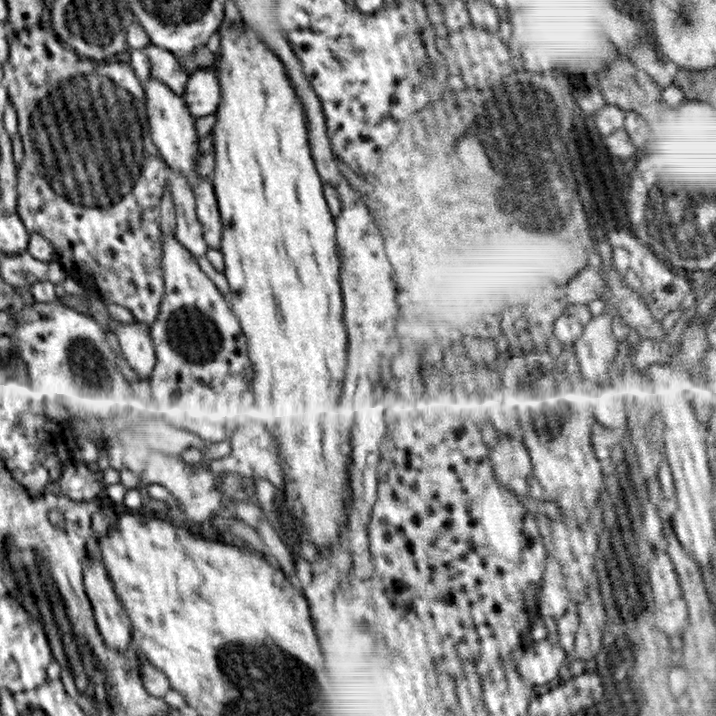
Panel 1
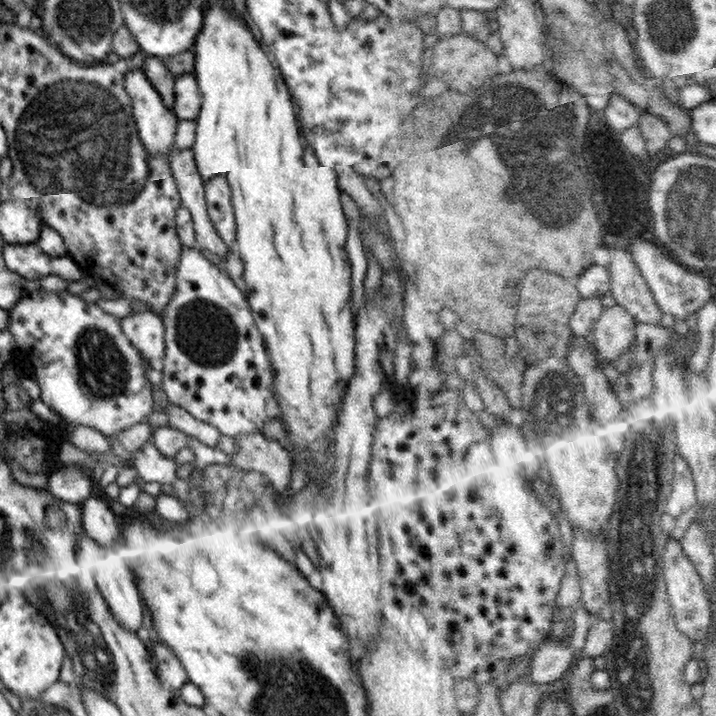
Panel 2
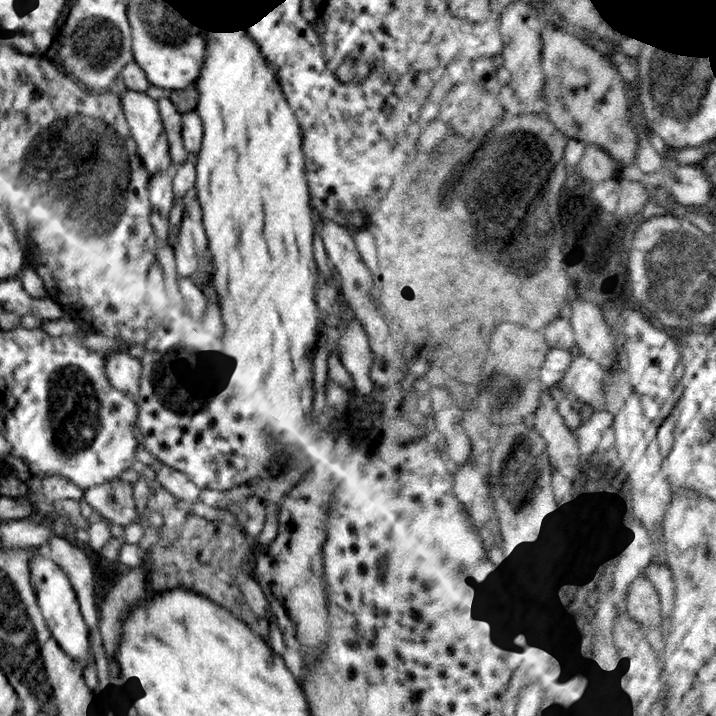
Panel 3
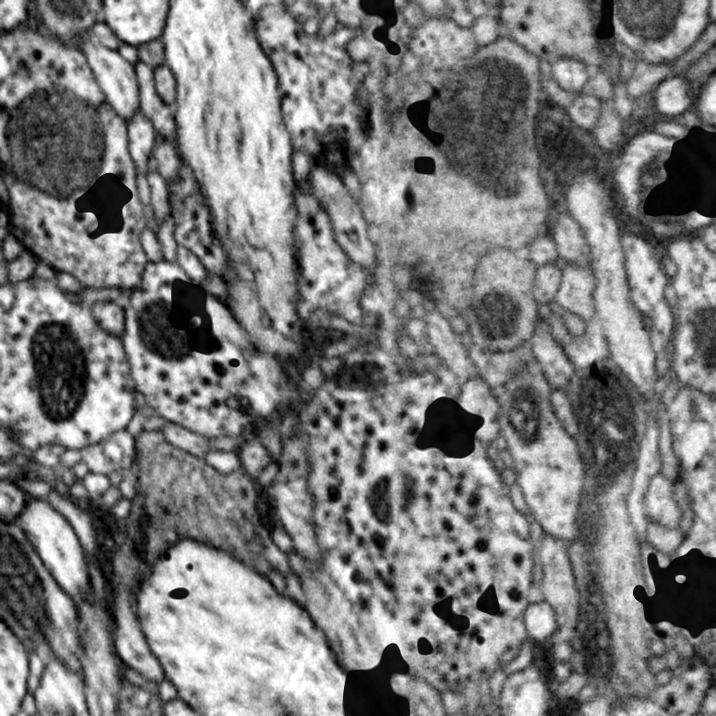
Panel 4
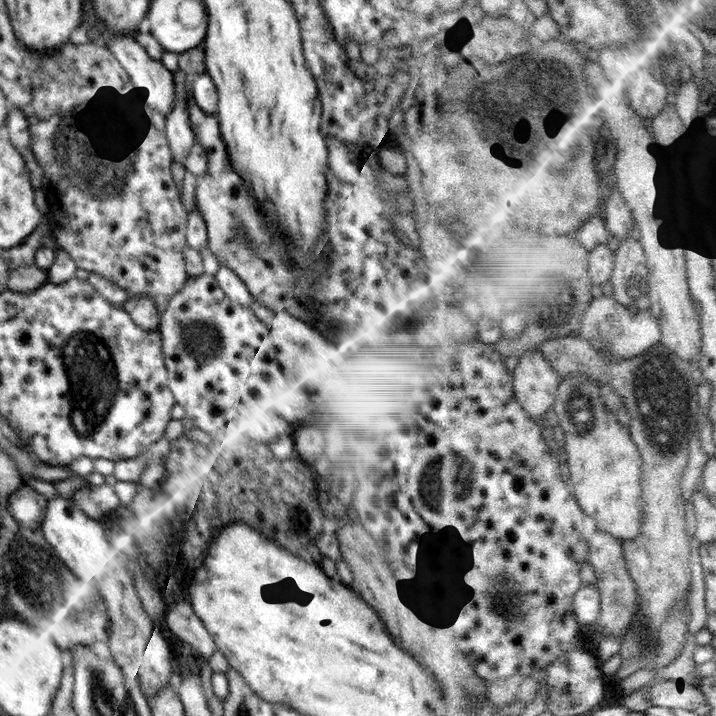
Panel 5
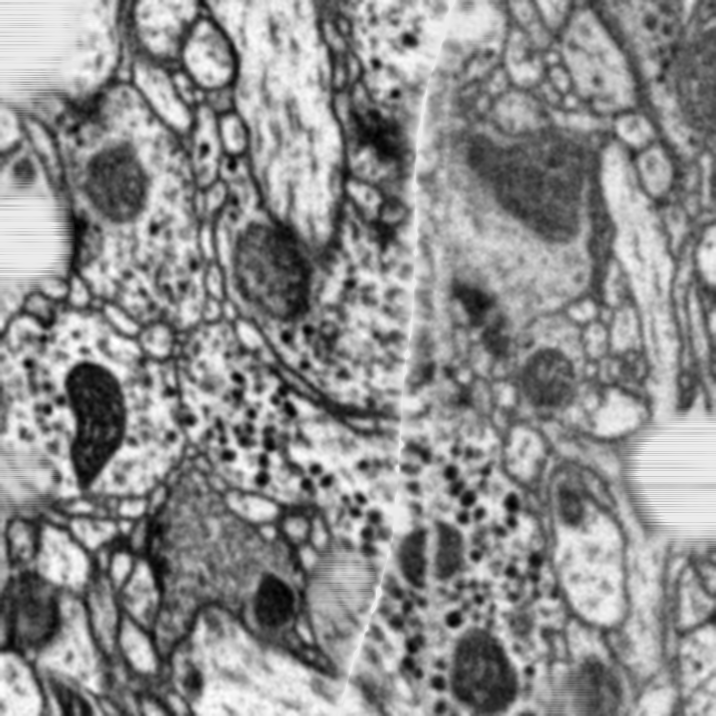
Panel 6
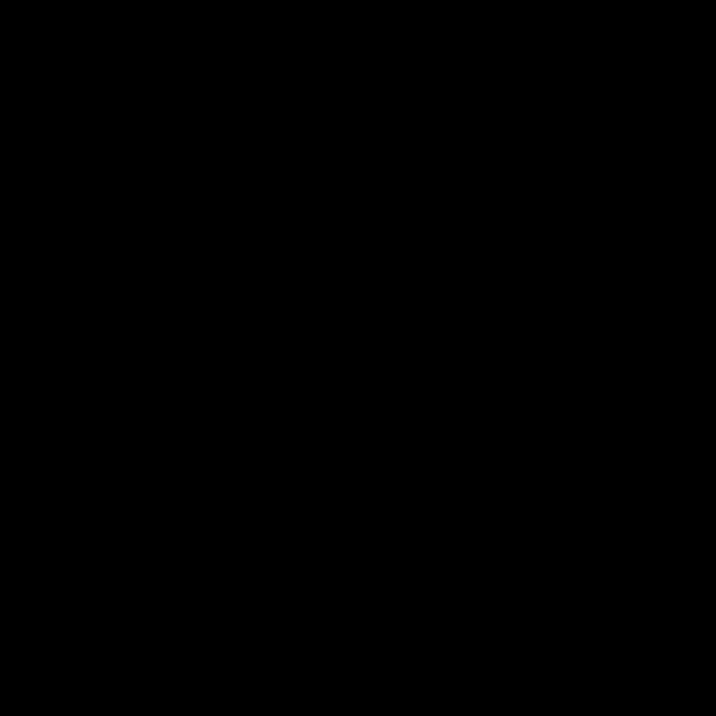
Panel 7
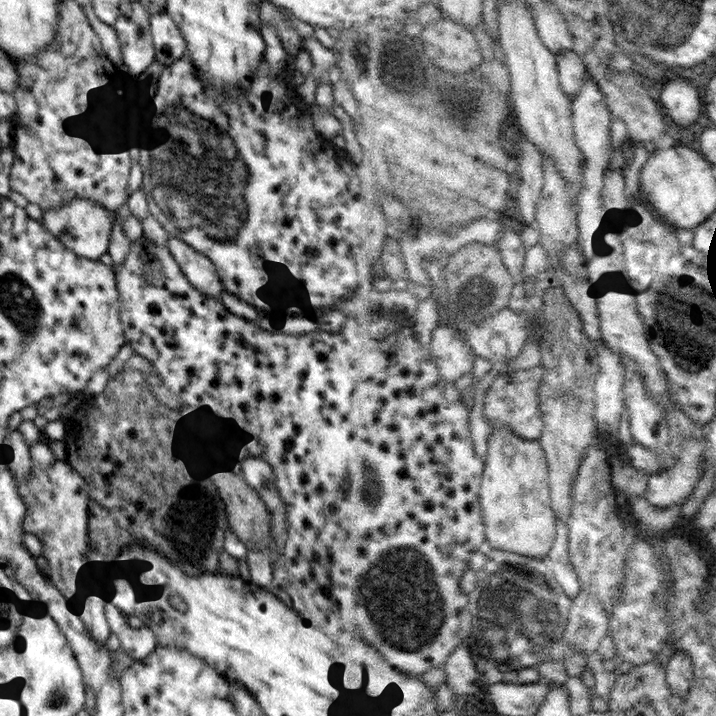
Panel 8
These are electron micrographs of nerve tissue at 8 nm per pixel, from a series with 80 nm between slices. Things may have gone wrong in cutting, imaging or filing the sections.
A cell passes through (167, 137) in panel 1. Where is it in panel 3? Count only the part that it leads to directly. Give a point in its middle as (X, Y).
(151, 138)

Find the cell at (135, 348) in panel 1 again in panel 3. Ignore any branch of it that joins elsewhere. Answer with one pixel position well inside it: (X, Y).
(125, 373)

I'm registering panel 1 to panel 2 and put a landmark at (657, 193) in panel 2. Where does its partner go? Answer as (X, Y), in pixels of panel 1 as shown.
(643, 194)

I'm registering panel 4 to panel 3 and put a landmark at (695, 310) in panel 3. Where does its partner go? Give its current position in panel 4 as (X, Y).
(684, 221)

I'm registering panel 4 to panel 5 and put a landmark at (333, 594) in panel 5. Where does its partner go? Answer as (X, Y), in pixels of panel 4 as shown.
(284, 612)

